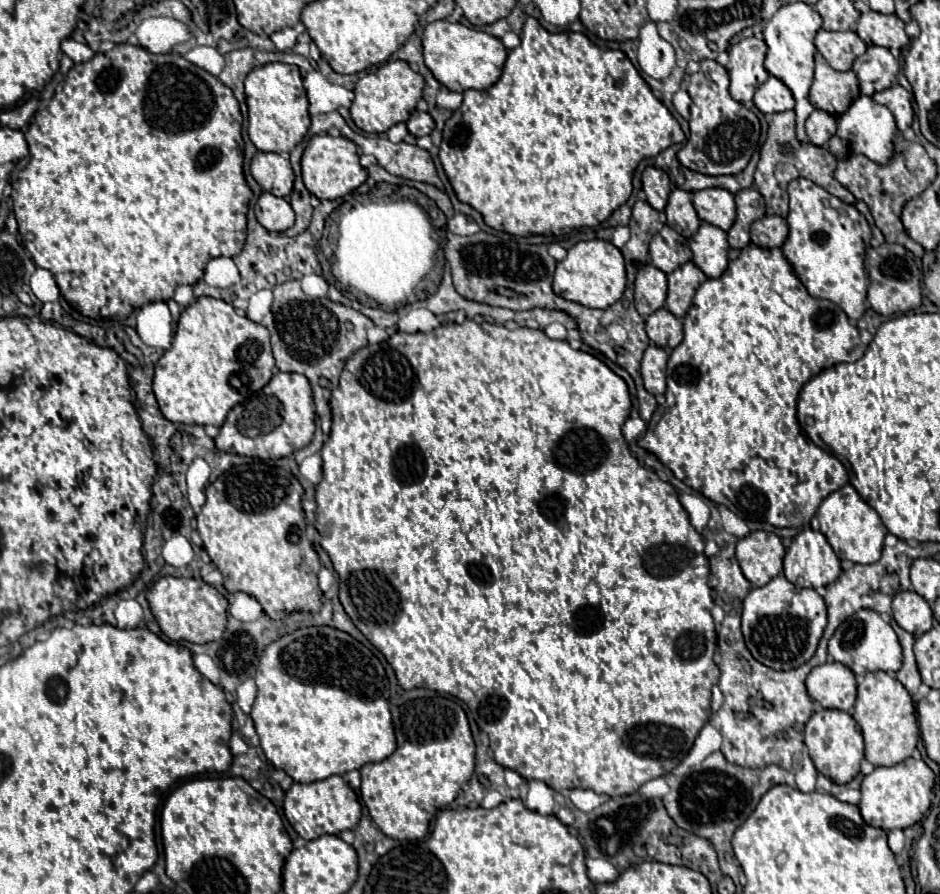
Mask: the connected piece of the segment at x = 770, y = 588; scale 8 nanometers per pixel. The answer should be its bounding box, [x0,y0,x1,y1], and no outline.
[742,576,826,670]

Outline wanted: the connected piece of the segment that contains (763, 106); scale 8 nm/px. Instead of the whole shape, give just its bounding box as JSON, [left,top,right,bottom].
[754,76,794,114]

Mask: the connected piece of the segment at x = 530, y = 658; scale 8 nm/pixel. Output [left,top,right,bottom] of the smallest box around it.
[316,320,718,798]

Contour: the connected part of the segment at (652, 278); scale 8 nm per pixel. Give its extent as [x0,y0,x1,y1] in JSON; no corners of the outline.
[634,264,666,320]

